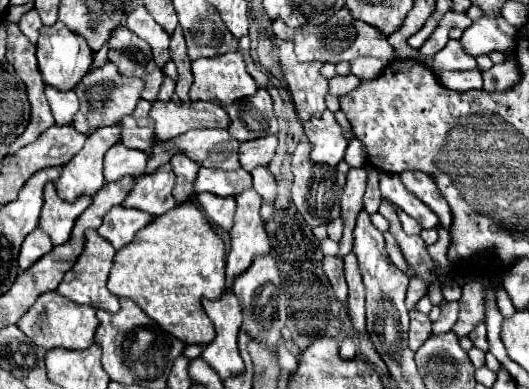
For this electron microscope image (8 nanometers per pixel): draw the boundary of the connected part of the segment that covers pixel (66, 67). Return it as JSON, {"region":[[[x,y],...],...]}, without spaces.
{"region":[[[55,22],[49,28],[41,28],[41,36],[37,40],[37,62],[39,62],[39,72],[41,78],[47,86],[53,86],[57,90],[73,90],[83,74],[89,72],[93,52],[87,46],[87,42],[73,34],[63,22]]]}

